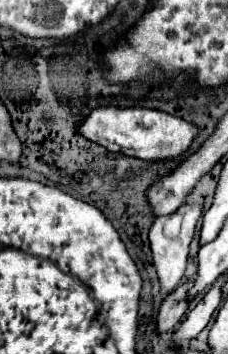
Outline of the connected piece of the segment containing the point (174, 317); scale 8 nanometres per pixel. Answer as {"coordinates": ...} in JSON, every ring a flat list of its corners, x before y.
{"coordinates":[[189,279,187,283,179,285,175,291,171,291,165,301,161,303,161,309,157,313,157,331,159,333,169,333,175,329,175,325,179,325,183,313,187,311,189,303,185,299,185,291,193,285,193,279]]}

